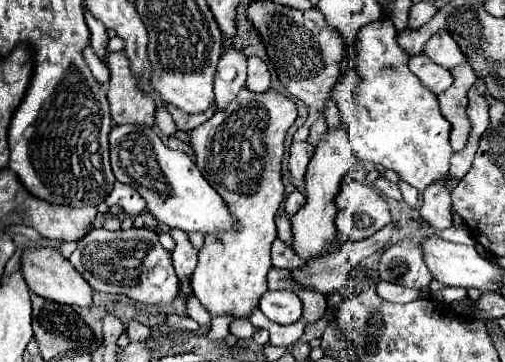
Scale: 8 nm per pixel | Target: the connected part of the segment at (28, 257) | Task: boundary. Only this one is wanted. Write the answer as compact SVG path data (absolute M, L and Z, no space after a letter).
M41 247L41 249L29 249L23 251L23 261L21 261L21 271L23 277L29 285L29 289L35 295L41 295L43 299L55 301L55 303L67 303L67 305L77 305L83 309L93 307L93 289L91 285L73 269L73 265L63 259L55 247Z

